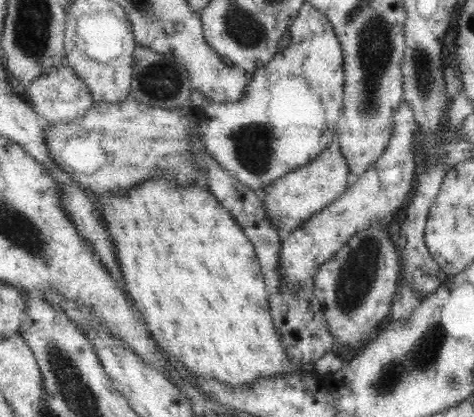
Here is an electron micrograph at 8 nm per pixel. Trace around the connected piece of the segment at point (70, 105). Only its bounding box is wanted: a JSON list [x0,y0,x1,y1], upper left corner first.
[23,61,94,124]

